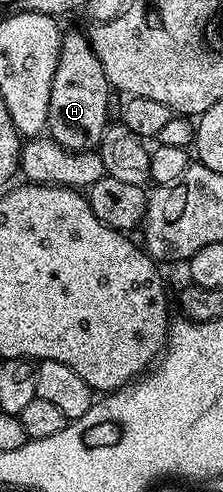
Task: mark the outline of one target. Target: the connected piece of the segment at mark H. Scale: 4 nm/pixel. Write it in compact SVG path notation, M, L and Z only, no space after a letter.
M65 34L60 40L60 61L50 91L50 113L46 131L54 142L66 149L95 152L104 131L110 126L110 88L98 57L81 36L80 39L76 35Z

